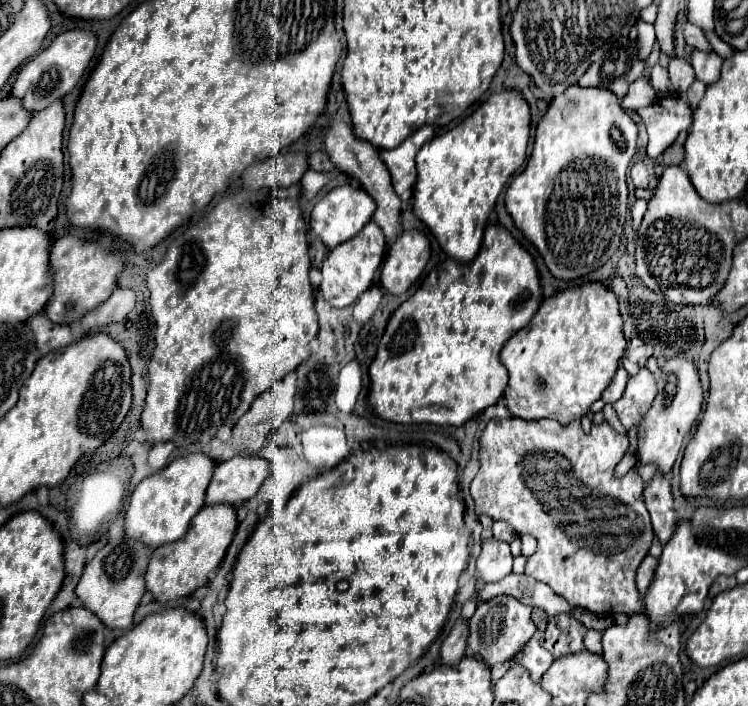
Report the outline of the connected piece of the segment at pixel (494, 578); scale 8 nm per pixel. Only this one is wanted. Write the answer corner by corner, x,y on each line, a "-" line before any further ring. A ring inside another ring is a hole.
487,541
485,545
491,549
481,551
477,559
477,577
483,583
497,583
507,573
511,573
513,555
507,549
501,549
503,545
499,541

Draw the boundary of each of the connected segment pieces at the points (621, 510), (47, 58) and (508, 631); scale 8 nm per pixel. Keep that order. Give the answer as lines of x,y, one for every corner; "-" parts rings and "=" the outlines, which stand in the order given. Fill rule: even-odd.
493,417
483,429
479,445
481,467
471,483
475,513
485,513
493,521
507,521
517,535
535,537
537,551
527,557
525,573
535,581
547,583
571,607
585,607
597,615
643,613
635,573
653,541
651,519
643,501
643,479
637,467
623,477
615,477
615,467
629,449
629,437
617,433
607,421
583,433
581,421
563,427
553,419
525,421
521,417
=
73,29
73,31
65,31
57,35
47,49
43,49
37,57
33,57
29,63
23,65
23,69
19,71
13,83
11,95
21,99
23,107
31,113
45,109
57,99
63,99
67,93
71,93
71,89
81,79
83,71
87,69
95,53
95,47
97,47
97,39
87,29
=
491,599
477,607
475,615
469,619
469,639
467,647
475,657
481,657
489,667
495,663
505,663
515,657
523,645
533,637
537,627
531,621
531,607
519,603
517,599
-
525,607
525,615
521,615
-
529,611
529,615
527,615

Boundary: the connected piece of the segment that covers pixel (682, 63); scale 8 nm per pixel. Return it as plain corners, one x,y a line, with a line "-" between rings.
671,57
669,67
667,67
669,79
677,91
687,91
687,87
695,81
695,73
691,65
685,59

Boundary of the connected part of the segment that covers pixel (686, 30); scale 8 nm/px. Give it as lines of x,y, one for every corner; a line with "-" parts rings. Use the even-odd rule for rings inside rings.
689,21
683,25
683,35
685,35
687,45
691,45
691,47
695,47
695,49
709,49
709,47
711,47
709,41
705,39
703,31
701,31
697,25
689,23

